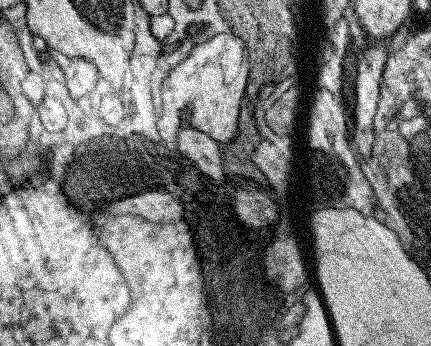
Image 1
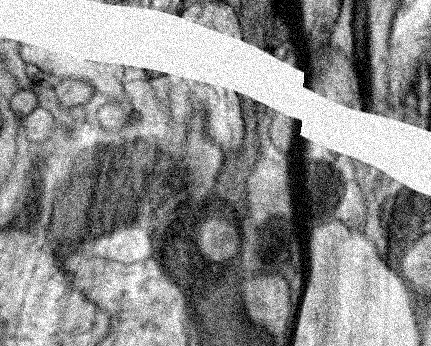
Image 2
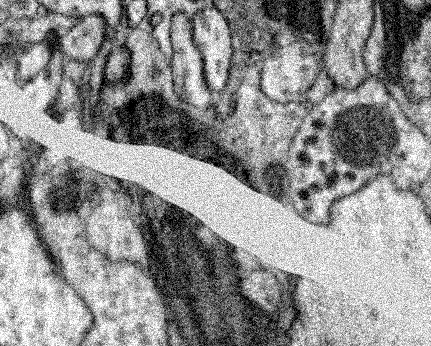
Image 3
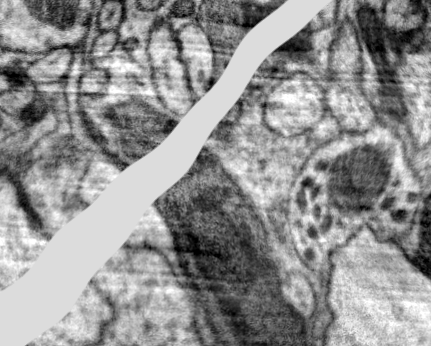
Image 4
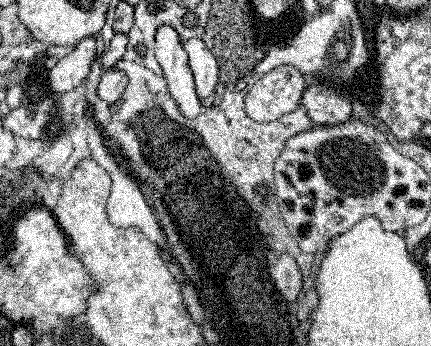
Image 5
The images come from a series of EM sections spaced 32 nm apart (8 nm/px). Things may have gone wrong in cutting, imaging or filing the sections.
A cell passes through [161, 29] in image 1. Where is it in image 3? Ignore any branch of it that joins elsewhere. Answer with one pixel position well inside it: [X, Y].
[137, 10]

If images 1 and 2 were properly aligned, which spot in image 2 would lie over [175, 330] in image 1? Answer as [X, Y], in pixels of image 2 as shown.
[163, 339]

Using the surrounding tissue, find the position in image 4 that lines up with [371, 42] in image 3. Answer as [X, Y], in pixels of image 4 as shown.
[368, 76]

